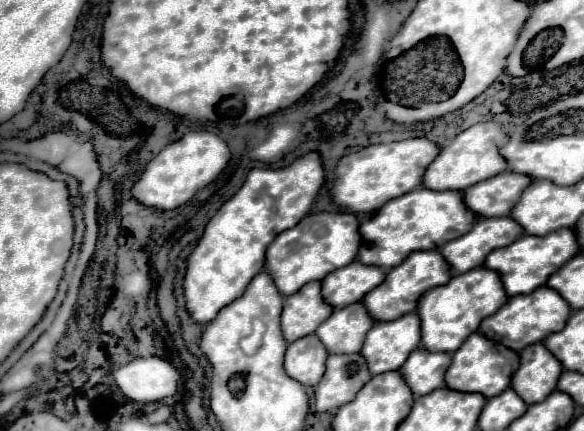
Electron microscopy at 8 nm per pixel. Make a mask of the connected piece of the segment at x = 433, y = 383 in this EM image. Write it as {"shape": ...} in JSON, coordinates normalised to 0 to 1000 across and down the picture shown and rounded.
{"shape":[[[711,810],[697,842],[683,856],[693,889],[704,898],[711,921],[731,916],[752,898],[762,898],[759,865],[772,842],[769,819],[735,819],[728,810]]]}

